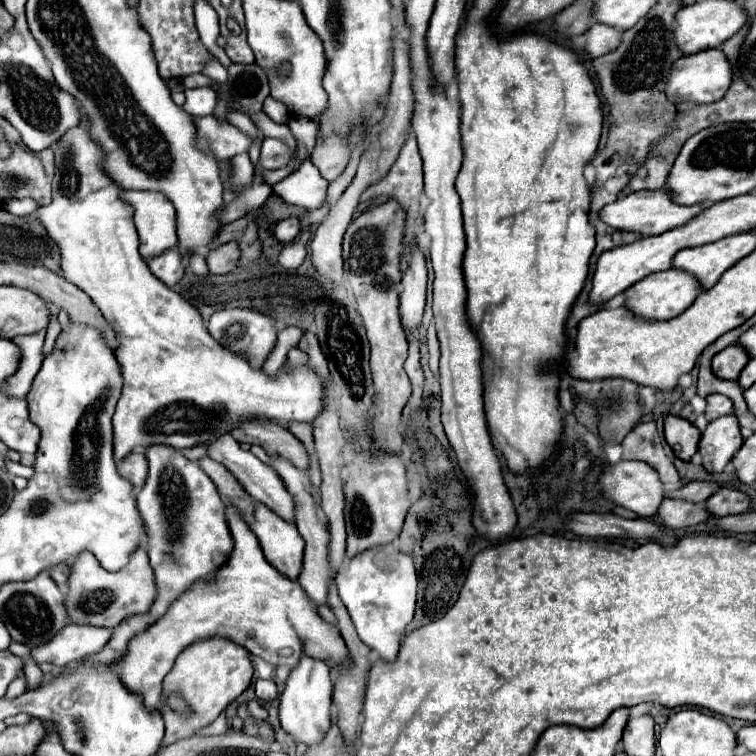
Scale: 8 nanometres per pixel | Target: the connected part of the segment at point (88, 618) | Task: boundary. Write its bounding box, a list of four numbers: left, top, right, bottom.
[65,548,155,628]

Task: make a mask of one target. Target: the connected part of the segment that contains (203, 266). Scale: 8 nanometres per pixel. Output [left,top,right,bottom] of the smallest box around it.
[187,252,209,276]

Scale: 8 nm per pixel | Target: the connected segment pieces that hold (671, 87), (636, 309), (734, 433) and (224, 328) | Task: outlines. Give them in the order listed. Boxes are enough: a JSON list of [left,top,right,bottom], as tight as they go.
[[665,48,733,104],[623,268,701,320],[699,414,743,472],[207,308,277,368]]

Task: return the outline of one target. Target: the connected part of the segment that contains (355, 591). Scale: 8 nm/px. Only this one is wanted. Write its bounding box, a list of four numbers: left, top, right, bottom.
[337,544,417,662]

